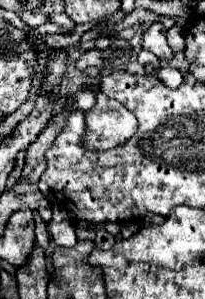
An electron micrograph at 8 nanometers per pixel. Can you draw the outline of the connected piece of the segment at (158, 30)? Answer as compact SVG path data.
M159 21L153 23L151 27L147 27L147 31L143 33L143 49L155 53L159 59L169 61L173 57L173 51L169 49L169 45L165 41L165 33L167 33L167 29Z

